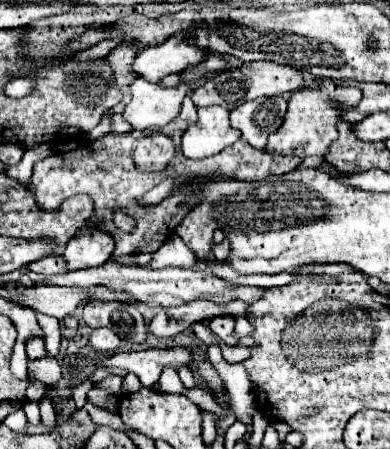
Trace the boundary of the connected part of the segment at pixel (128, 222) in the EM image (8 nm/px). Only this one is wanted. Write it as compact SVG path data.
M116 210L114 212L114 224L124 232L132 232L136 226L136 220L130 214L126 214L124 210Z

